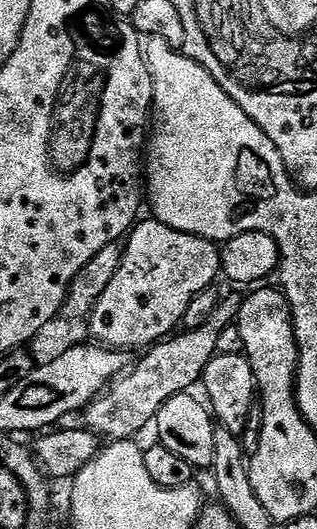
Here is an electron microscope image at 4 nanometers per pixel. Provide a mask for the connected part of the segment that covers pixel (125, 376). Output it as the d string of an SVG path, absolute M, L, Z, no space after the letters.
M223 297L217 308L195 330L183 329L161 342L154 343L145 351L138 363L118 375L84 411L85 429L110 442L124 442L137 439L138 433L158 417L160 408L172 400L172 396L193 391L202 381L204 368L218 353L216 340L224 328L235 325L242 298Z

